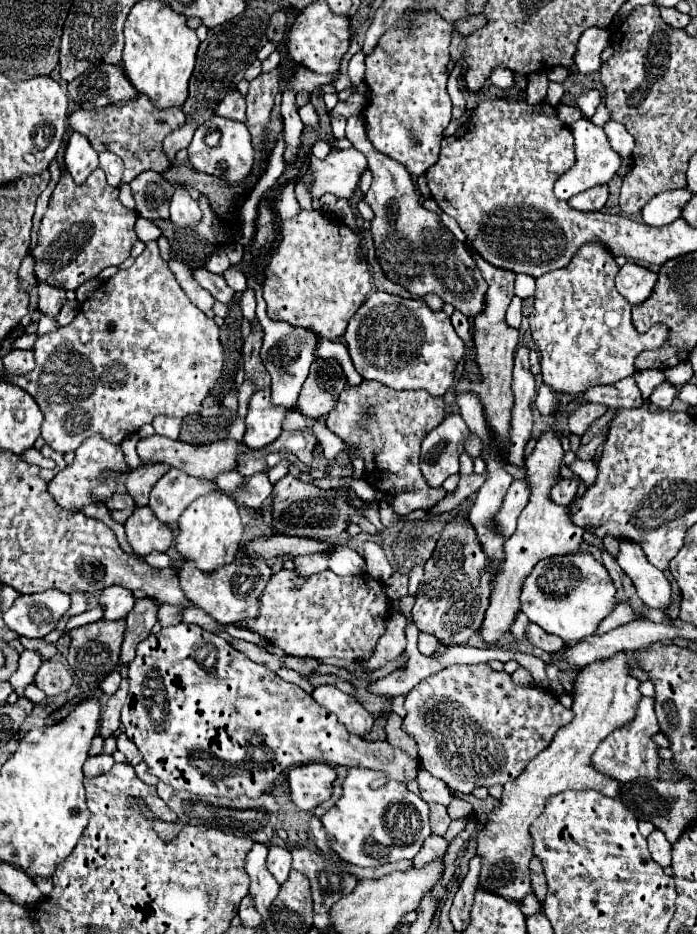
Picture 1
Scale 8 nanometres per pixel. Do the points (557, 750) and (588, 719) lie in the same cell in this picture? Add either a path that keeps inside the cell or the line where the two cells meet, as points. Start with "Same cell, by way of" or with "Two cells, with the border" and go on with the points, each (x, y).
Same cell, by way of (571, 732)

